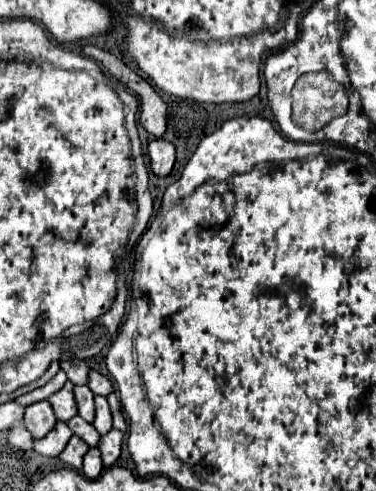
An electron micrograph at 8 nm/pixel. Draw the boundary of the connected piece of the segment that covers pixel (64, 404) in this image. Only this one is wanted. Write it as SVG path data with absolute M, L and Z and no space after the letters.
M66 381L64 387L62 387L60 391L56 391L54 395L50 395L50 399L48 399L58 421L68 421L68 419L72 419L72 417L78 413L72 387L74 387L74 385L72 385L70 381Z

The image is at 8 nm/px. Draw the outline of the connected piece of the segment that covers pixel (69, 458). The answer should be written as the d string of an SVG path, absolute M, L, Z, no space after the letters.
M72 435L72 439L70 439L70 443L66 445L66 449L58 455L66 465L70 465L70 467L74 467L74 469L82 469L82 457L86 455L86 451L88 451L88 445L82 441L82 439L78 439L76 435Z

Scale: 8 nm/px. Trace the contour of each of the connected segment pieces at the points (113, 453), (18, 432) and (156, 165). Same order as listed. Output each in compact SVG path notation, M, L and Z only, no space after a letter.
M112 429L110 433L106 433L106 435L100 437L98 449L100 449L100 453L102 453L102 463L104 463L106 469L120 457L122 439L124 439L124 433L118 431L118 429Z
M12 427L12 429L8 431L8 443L10 443L12 447L20 449L20 451L28 451L28 449L32 449L34 439L32 439L32 435L30 435L24 427Z
M154 139L148 145L148 163L150 163L152 173L158 177L170 175L170 171L174 167L174 155L176 155L176 149L172 143L168 143L164 139Z

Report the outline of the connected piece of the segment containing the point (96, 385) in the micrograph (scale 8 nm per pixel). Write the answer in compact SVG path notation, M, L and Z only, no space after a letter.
M90 371L90 381L88 381L88 387L92 389L92 393L94 395L110 395L112 391L114 391L114 387L112 387L112 383L110 383L110 379L108 377L104 377L104 375L100 375L98 371Z

